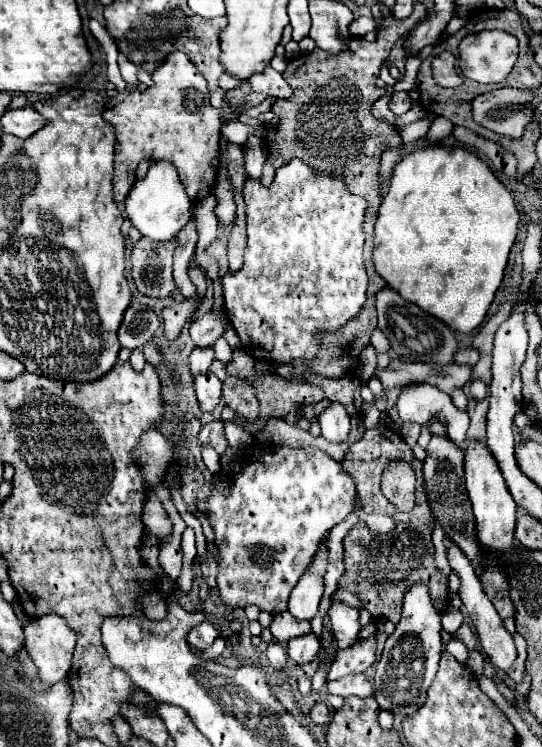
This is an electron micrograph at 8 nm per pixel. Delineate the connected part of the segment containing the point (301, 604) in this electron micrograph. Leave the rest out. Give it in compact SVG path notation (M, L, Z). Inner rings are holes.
M330 533L320 544L309 570L299 579L299 585L289 595L289 613L297 619L313 619L323 599L323 591L325 591L323 577L328 565L329 536Z

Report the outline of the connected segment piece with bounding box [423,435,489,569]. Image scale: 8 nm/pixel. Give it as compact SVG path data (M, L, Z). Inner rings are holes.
M433 435L423 463L425 491L427 491L431 511L441 523L445 535L469 557L473 565L483 565L483 569L489 569L487 561L483 561L483 553L479 553L479 545L475 545L475 517L471 513L471 503L465 491L463 457L465 457L463 449L459 449L453 441L449 441L447 435Z

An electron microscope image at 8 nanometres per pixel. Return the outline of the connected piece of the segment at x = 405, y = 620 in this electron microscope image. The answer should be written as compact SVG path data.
M413 583L405 589L401 621L389 635L375 673L375 701L379 709L393 711L399 715L411 715L425 701L427 689L437 673L437 663L441 657L441 611L435 609L425 583Z

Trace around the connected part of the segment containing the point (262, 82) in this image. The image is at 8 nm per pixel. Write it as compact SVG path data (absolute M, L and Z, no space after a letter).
M265 65L261 73L253 73L249 77L249 85L255 93L263 93L269 97L291 97L293 89L287 85L281 73L277 73L271 65Z

